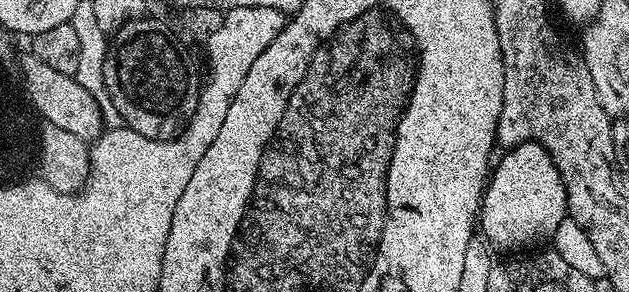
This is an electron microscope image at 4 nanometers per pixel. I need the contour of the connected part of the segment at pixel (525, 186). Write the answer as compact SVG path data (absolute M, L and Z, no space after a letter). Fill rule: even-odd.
M521 143L517 147L508 148L504 154L498 163L496 160L486 182L485 193L481 196L480 234L494 248L540 248L545 245L540 243L548 239L550 242L556 236L559 225L567 218L569 206L563 177L547 149L538 143Z

